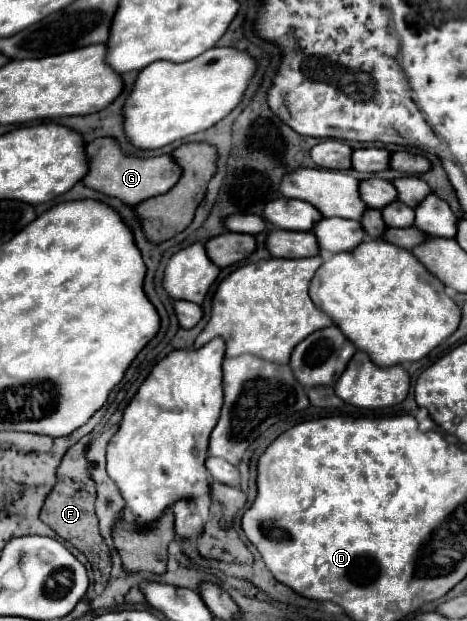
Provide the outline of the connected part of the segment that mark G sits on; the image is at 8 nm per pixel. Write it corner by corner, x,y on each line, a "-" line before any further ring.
96,138
94,142
90,142
86,146
86,154
90,160
90,170
84,176
84,184
106,196
116,196
116,198
124,200
126,204
138,204
156,194
164,194
182,176
182,168
172,158
172,154
150,156
150,158
128,156
122,152
120,144
114,138

